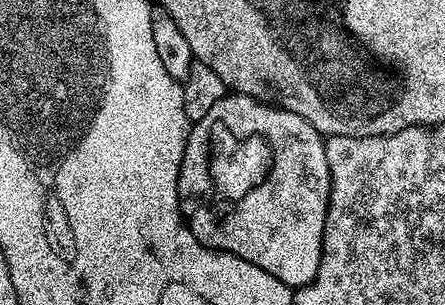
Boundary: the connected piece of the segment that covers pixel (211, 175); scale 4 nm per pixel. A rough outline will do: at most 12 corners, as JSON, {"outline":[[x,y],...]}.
{"outline":[[228,93],[191,126],[200,245],[292,289],[320,269],[326,144]]}

